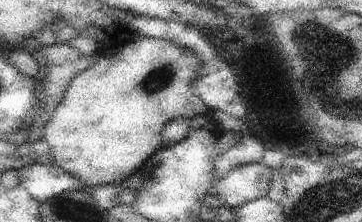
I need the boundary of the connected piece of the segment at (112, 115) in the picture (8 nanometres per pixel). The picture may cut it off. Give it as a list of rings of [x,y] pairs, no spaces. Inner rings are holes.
[[[139,37],[137,41],[113,46],[108,52],[101,51],[95,65],[73,78],[65,95],[58,101],[57,111],[45,125],[42,139],[49,145],[52,162],[85,187],[119,186],[159,151],[166,124],[179,117],[191,120],[210,112],[195,93],[195,81],[201,67],[201,59],[191,49],[165,38]]]

